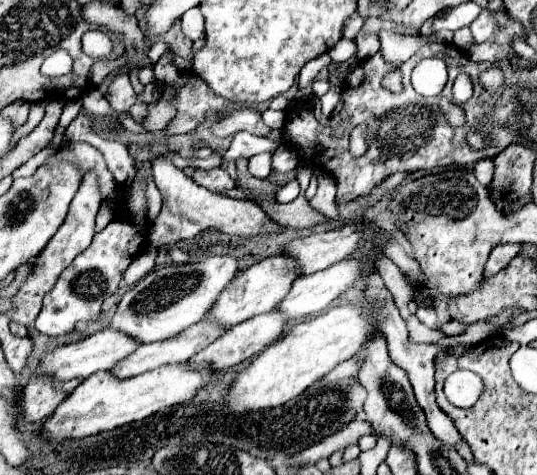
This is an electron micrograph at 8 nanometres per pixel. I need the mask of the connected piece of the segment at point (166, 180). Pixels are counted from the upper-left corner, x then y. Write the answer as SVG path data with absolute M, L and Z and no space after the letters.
M157 156L153 160L153 176L159 192L163 194L163 208L157 220L149 226L149 242L157 248L171 246L185 238L195 238L203 230L217 230L223 234L239 236L239 238L251 238L251 236L269 236L279 234L283 228L267 218L267 214L259 208L259 204L251 200L233 200L223 194L205 190L203 186L197 186L183 170L175 168L171 162L171 156Z

